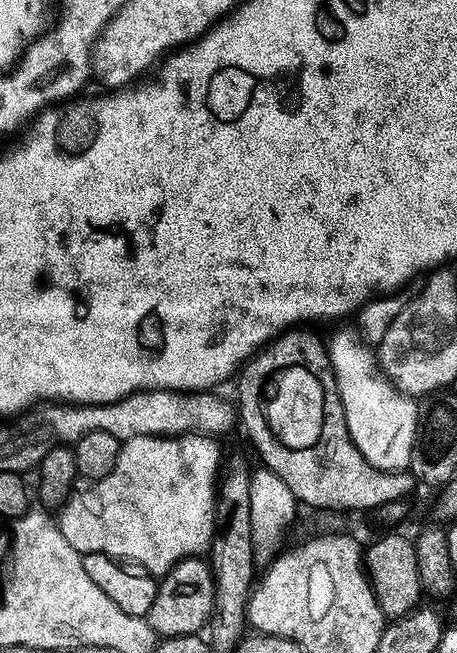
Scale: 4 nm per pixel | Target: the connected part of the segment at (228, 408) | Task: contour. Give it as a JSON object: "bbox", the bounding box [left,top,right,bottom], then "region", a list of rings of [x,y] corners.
{"bbox":[20,390,238,444],"region":[[[141,390],[125,396],[112,405],[63,405],[59,402],[41,402],[36,407],[23,413],[20,422],[26,429],[32,429],[36,434],[44,434],[48,431],[54,437],[60,439],[57,441],[64,444],[75,444],[84,438],[86,434],[93,433],[95,430],[102,430],[112,434],[122,442],[132,437],[156,435],[177,436],[194,433],[197,435],[219,436],[218,434],[224,434],[232,428],[235,429],[238,422],[238,412],[230,400],[228,402],[216,396],[216,394],[206,390],[196,393]]]}

